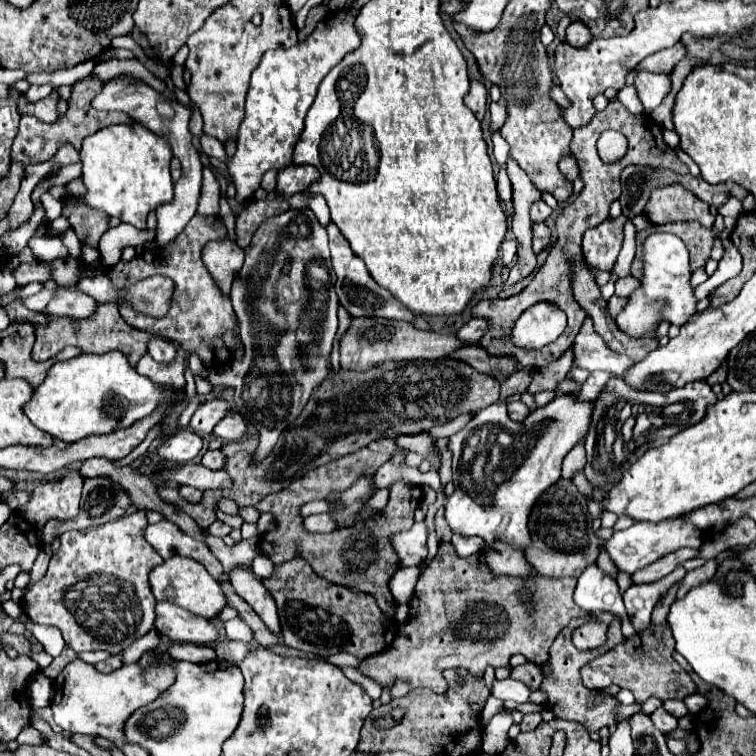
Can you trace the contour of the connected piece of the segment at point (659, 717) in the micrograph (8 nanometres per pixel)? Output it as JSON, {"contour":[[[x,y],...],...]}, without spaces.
{"contour":[[[657,708],[657,710],[651,714],[651,720],[653,720],[655,728],[657,728],[661,734],[671,734],[673,730],[677,730],[677,718],[671,716],[665,708]]]}

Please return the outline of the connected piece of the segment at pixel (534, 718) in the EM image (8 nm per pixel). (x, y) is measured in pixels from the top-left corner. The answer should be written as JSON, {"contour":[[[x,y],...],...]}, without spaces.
{"contour":[[[525,714],[523,722],[521,722],[521,732],[531,732],[541,724],[541,714]]]}

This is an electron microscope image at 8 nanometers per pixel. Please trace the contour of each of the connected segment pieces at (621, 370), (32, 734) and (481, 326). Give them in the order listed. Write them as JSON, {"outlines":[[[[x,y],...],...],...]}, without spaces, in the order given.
{"outlines":[[[[591,318],[585,320],[581,332],[577,334],[577,338],[573,342],[573,352],[575,352],[573,364],[579,368],[585,368],[589,372],[605,370],[605,372],[613,372],[621,378],[621,376],[625,376],[625,370],[629,370],[629,366],[633,366],[631,358],[625,358],[623,354],[615,354],[613,350],[609,350],[605,346],[605,342],[593,330]]],[[[27,726],[27,728],[23,728],[23,732],[19,734],[17,742],[19,742],[19,744],[43,744],[45,738],[43,738],[43,734],[37,732],[33,726]]],[[[471,318],[455,336],[463,342],[463,344],[477,344],[479,342],[479,338],[483,336],[483,332],[485,332],[485,328],[487,328],[487,320],[483,320],[483,318]]]]}

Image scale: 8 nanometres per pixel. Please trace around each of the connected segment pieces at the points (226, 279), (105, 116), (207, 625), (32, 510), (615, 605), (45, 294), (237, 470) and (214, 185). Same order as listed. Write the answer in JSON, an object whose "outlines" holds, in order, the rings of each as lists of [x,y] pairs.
{"outlines":[[[[231,240],[209,242],[203,248],[203,262],[211,272],[211,276],[215,278],[215,282],[219,284],[221,292],[229,294],[233,276],[243,266],[243,250]]],[[[85,78],[79,80],[73,86],[73,94],[69,100],[69,110],[65,116],[61,116],[55,124],[45,124],[45,122],[37,122],[37,162],[47,162],[55,156],[55,152],[63,146],[63,144],[73,144],[77,150],[81,150],[81,142],[85,136],[95,134],[99,128],[105,128],[109,124],[121,124],[121,122],[131,122],[131,118],[123,112],[99,112],[95,108],[91,108],[91,100],[93,96],[101,90],[103,82],[97,78]]],[[[157,602],[157,620],[155,628],[159,634],[169,636],[175,642],[193,642],[193,644],[211,644],[217,640],[219,632],[213,620],[195,616],[187,610],[181,610],[169,602]]],[[[69,470],[61,480],[53,482],[53,484],[45,484],[45,486],[37,486],[33,490],[31,500],[19,510],[19,514],[31,524],[31,522],[47,522],[47,520],[59,520],[59,522],[67,522],[73,520],[79,512],[79,500],[81,500],[81,488],[83,488],[85,478],[81,476],[81,472],[77,470]]],[[[589,564],[577,580],[575,602],[587,612],[615,612],[627,616],[615,578],[605,574],[597,564]]],[[[41,290],[39,294],[35,294],[35,296],[31,296],[31,298],[27,298],[27,300],[23,300],[23,304],[27,306],[27,308],[31,308],[31,310],[39,310],[39,312],[43,312],[45,310],[45,306],[49,304],[49,298],[53,298],[53,290]]],[[[415,360],[415,362],[383,362],[367,372],[337,372],[331,374],[311,394],[301,416],[289,424],[271,456],[261,464],[251,462],[259,438],[247,436],[241,442],[225,444],[225,470],[233,478],[233,488],[205,492],[199,504],[189,504],[175,488],[159,488],[159,496],[187,512],[197,526],[207,528],[215,520],[219,498],[229,496],[237,506],[255,506],[271,492],[279,492],[309,470],[351,454],[377,438],[395,438],[399,434],[419,434],[437,424],[455,420],[467,412],[479,412],[499,400],[499,384],[489,374],[481,374],[459,360]]],[[[203,168],[203,190],[199,198],[199,214],[205,216],[217,216],[219,214],[219,198],[221,198],[221,186],[211,168]]]]}

